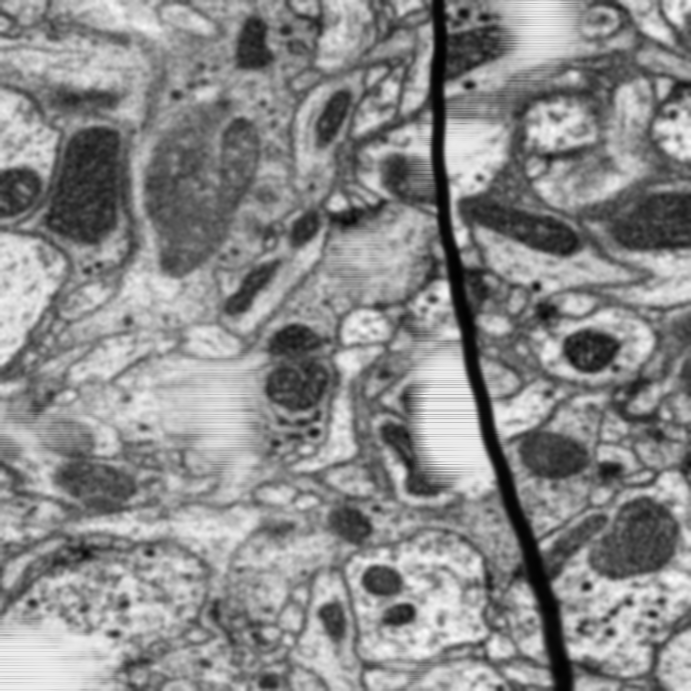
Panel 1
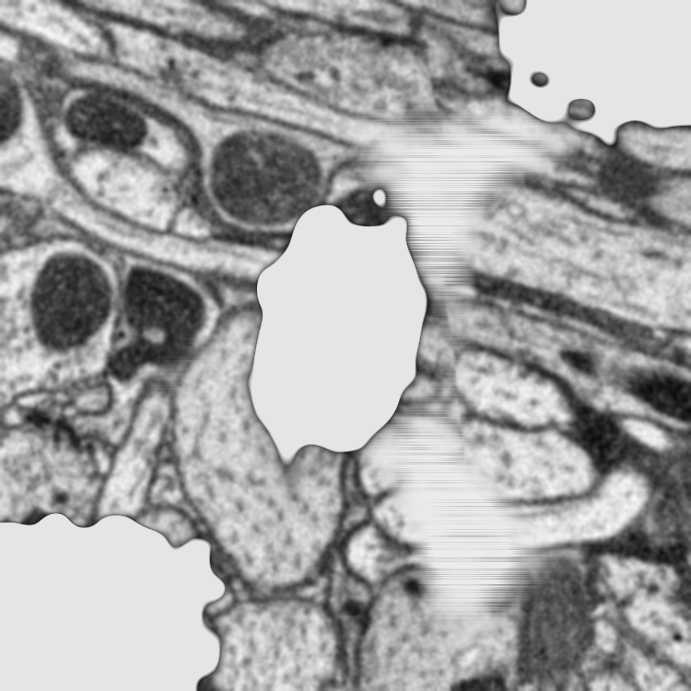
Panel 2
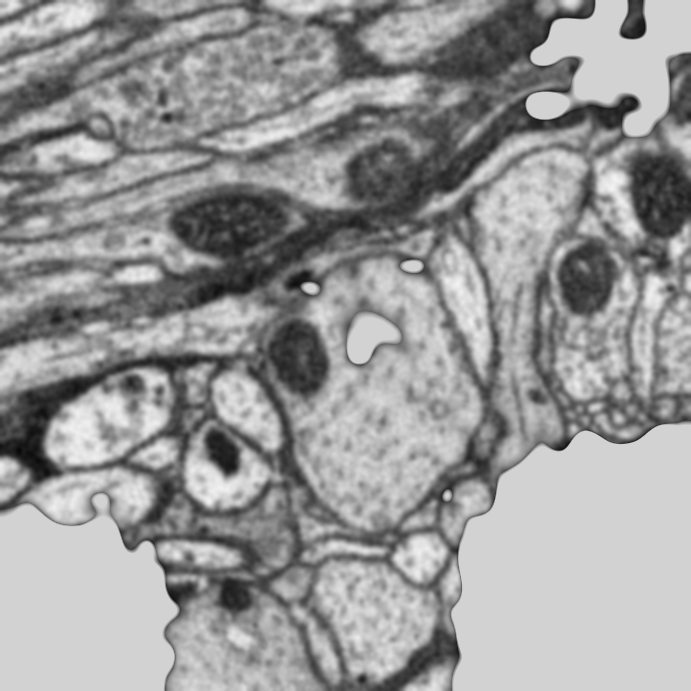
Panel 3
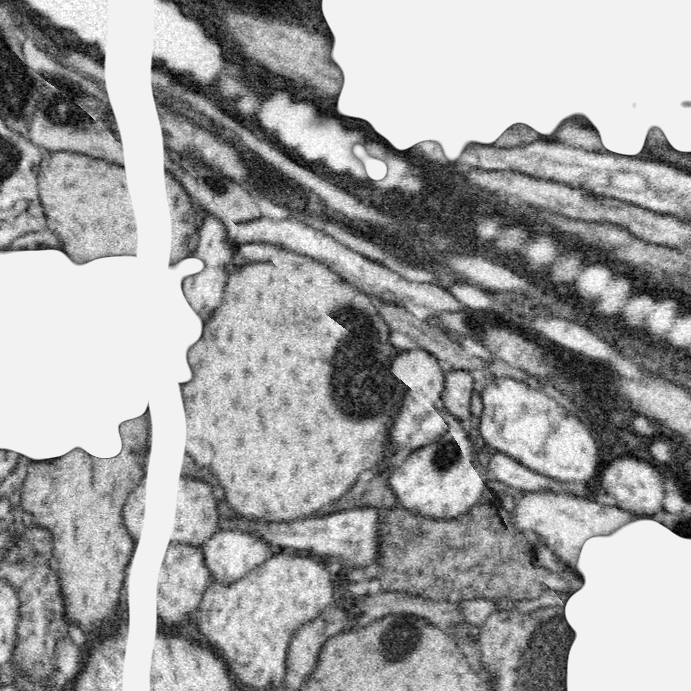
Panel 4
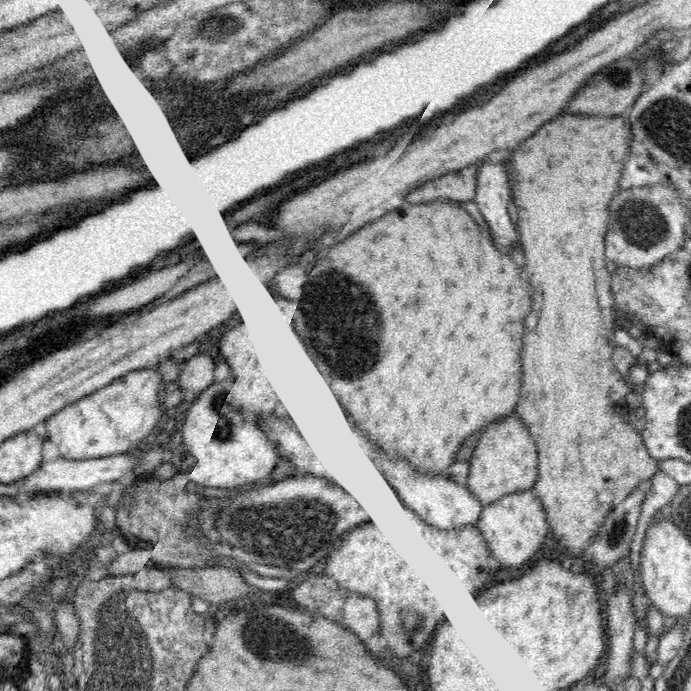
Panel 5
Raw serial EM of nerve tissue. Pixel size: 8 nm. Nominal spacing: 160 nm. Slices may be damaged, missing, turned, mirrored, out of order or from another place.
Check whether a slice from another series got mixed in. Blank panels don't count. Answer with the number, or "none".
1

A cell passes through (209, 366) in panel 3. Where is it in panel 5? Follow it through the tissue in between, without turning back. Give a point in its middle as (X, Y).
(195, 375)

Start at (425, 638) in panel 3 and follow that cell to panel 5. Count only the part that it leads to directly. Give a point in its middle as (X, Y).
(415, 585)

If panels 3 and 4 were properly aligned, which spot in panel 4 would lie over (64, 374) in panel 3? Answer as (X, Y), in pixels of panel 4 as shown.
(570, 387)

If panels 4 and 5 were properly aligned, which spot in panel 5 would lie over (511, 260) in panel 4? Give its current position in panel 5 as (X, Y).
(156, 237)

